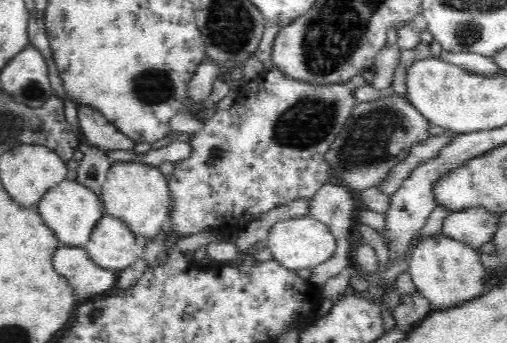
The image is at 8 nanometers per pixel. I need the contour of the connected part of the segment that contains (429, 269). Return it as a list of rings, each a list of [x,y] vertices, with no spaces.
[[[432,235],[418,242],[410,252],[408,272],[416,290],[428,299],[431,308],[436,311],[476,300],[489,289],[484,284],[487,272],[478,250],[445,236]]]

